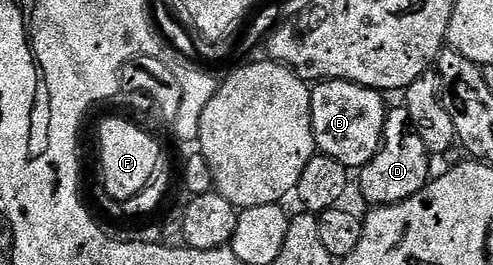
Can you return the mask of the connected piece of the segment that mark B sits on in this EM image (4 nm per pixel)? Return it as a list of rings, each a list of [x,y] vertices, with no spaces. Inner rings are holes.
[[[330,78],[327,80],[320,80],[311,87],[312,91],[312,135],[316,141],[317,151],[321,155],[333,158],[338,164],[347,168],[359,168],[364,166],[370,160],[374,160],[374,156],[380,151],[380,141],[384,138],[384,121],[388,115],[389,107],[384,106],[385,95],[378,90],[371,90],[369,86],[359,86],[357,82],[343,82],[337,78]]]

